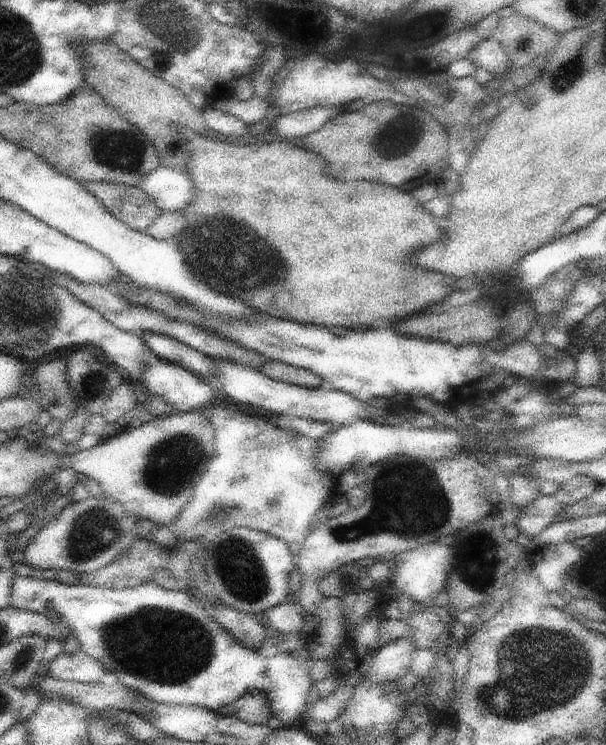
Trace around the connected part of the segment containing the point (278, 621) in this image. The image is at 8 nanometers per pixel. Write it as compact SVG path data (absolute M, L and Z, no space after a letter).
M293 601L283 602L278 606L273 606L270 610L265 610L266 620L272 628L280 630L282 633L298 632L307 629L305 618L309 615L298 603Z

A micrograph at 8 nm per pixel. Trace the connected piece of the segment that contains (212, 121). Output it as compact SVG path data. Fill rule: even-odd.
M208 106L203 110L203 123L207 126L207 132L228 140L231 137L242 138L242 136L246 136L250 125L230 113L214 109L213 106Z

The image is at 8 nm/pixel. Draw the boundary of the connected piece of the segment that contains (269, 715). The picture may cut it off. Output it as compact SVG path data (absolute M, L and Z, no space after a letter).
M262 690L250 692L242 696L233 704L234 715L246 722L256 725L268 725L273 722L274 712L270 708L270 702Z

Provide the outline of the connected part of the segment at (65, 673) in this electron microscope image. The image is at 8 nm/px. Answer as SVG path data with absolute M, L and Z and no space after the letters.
M84 651L62 653L48 664L48 674L54 678L96 684L107 674L106 668Z

